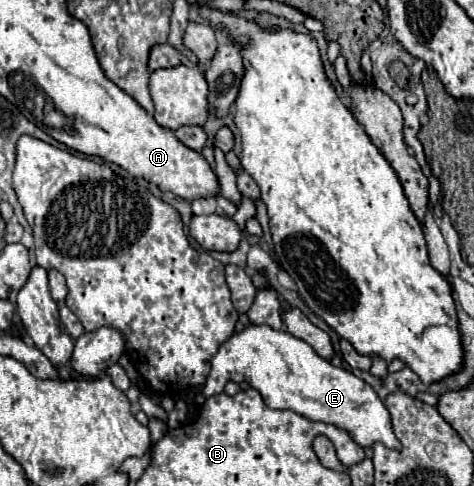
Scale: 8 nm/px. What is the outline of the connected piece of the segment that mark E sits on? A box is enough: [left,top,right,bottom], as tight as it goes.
[203,326,401,448]

